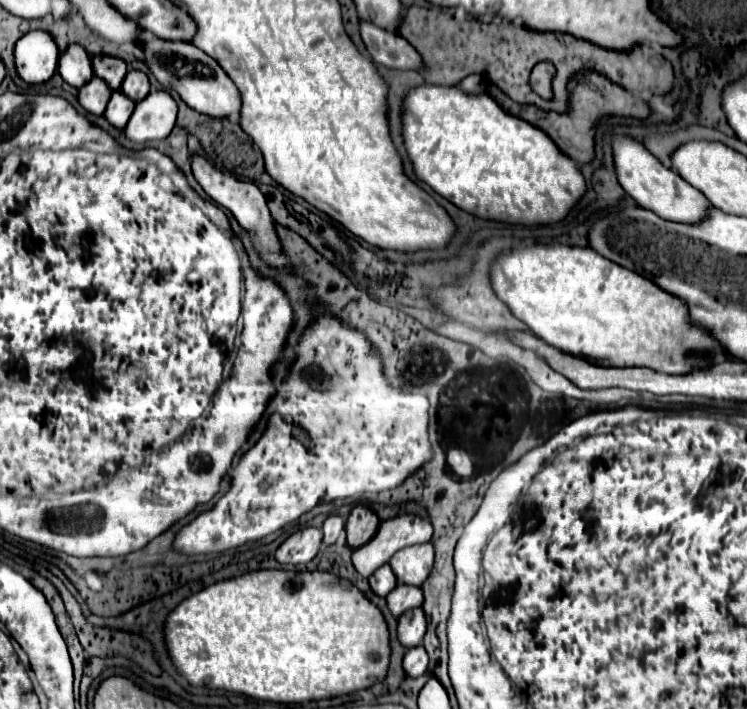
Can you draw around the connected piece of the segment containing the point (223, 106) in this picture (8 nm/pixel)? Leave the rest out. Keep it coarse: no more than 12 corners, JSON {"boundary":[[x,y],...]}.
{"boundary":[[142,34],[144,64],[190,108],[240,116],[240,90],[188,42]]}

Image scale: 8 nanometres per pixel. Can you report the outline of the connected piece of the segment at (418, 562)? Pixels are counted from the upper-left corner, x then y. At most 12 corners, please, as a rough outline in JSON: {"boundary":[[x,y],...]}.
{"boundary":[[408,546],[392,556],[400,584],[422,586],[434,564],[434,546]]}

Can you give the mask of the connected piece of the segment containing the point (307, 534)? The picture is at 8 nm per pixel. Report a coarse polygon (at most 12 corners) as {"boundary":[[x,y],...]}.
{"boundary":[[320,528],[288,536],[276,550],[280,564],[306,564],[322,544]]}

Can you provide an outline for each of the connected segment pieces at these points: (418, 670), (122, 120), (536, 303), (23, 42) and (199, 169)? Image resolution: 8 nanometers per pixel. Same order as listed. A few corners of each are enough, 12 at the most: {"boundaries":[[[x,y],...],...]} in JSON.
{"boundaries":[[[422,644],[404,656],[404,670],[412,678],[428,670]],[[124,92],[112,94],[104,116],[124,128],[134,104]],[[592,248],[504,252],[492,288],[598,366],[728,360],[682,298]],[[44,30],[16,42],[16,70],[28,84],[52,78],[58,46]],[[192,156],[194,178],[252,232],[260,256],[282,268],[266,198],[252,182]]]}

